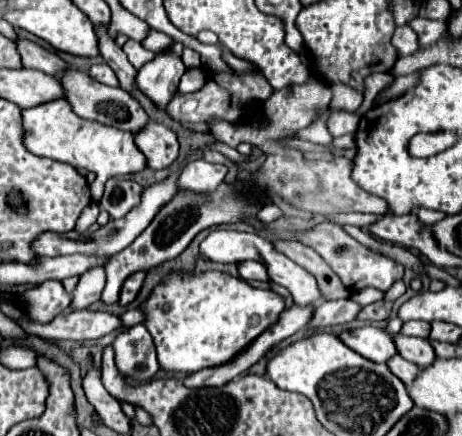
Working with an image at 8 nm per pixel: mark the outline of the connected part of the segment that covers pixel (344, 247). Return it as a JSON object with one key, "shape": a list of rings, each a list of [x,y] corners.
{"shape":[[[323,222],[323,224],[319,224],[317,228],[313,228],[309,232],[297,234],[297,238],[299,238],[299,242],[311,246],[333,268],[333,272],[341,278],[341,282],[345,284],[345,288],[351,290],[351,292],[357,292],[357,290],[361,290],[365,286],[373,286],[377,290],[387,292],[393,286],[393,282],[397,282],[397,280],[403,278],[403,264],[399,264],[397,260],[391,260],[387,256],[371,252],[369,248],[365,248],[363,244],[359,244],[355,238],[351,238],[337,224]]]}

